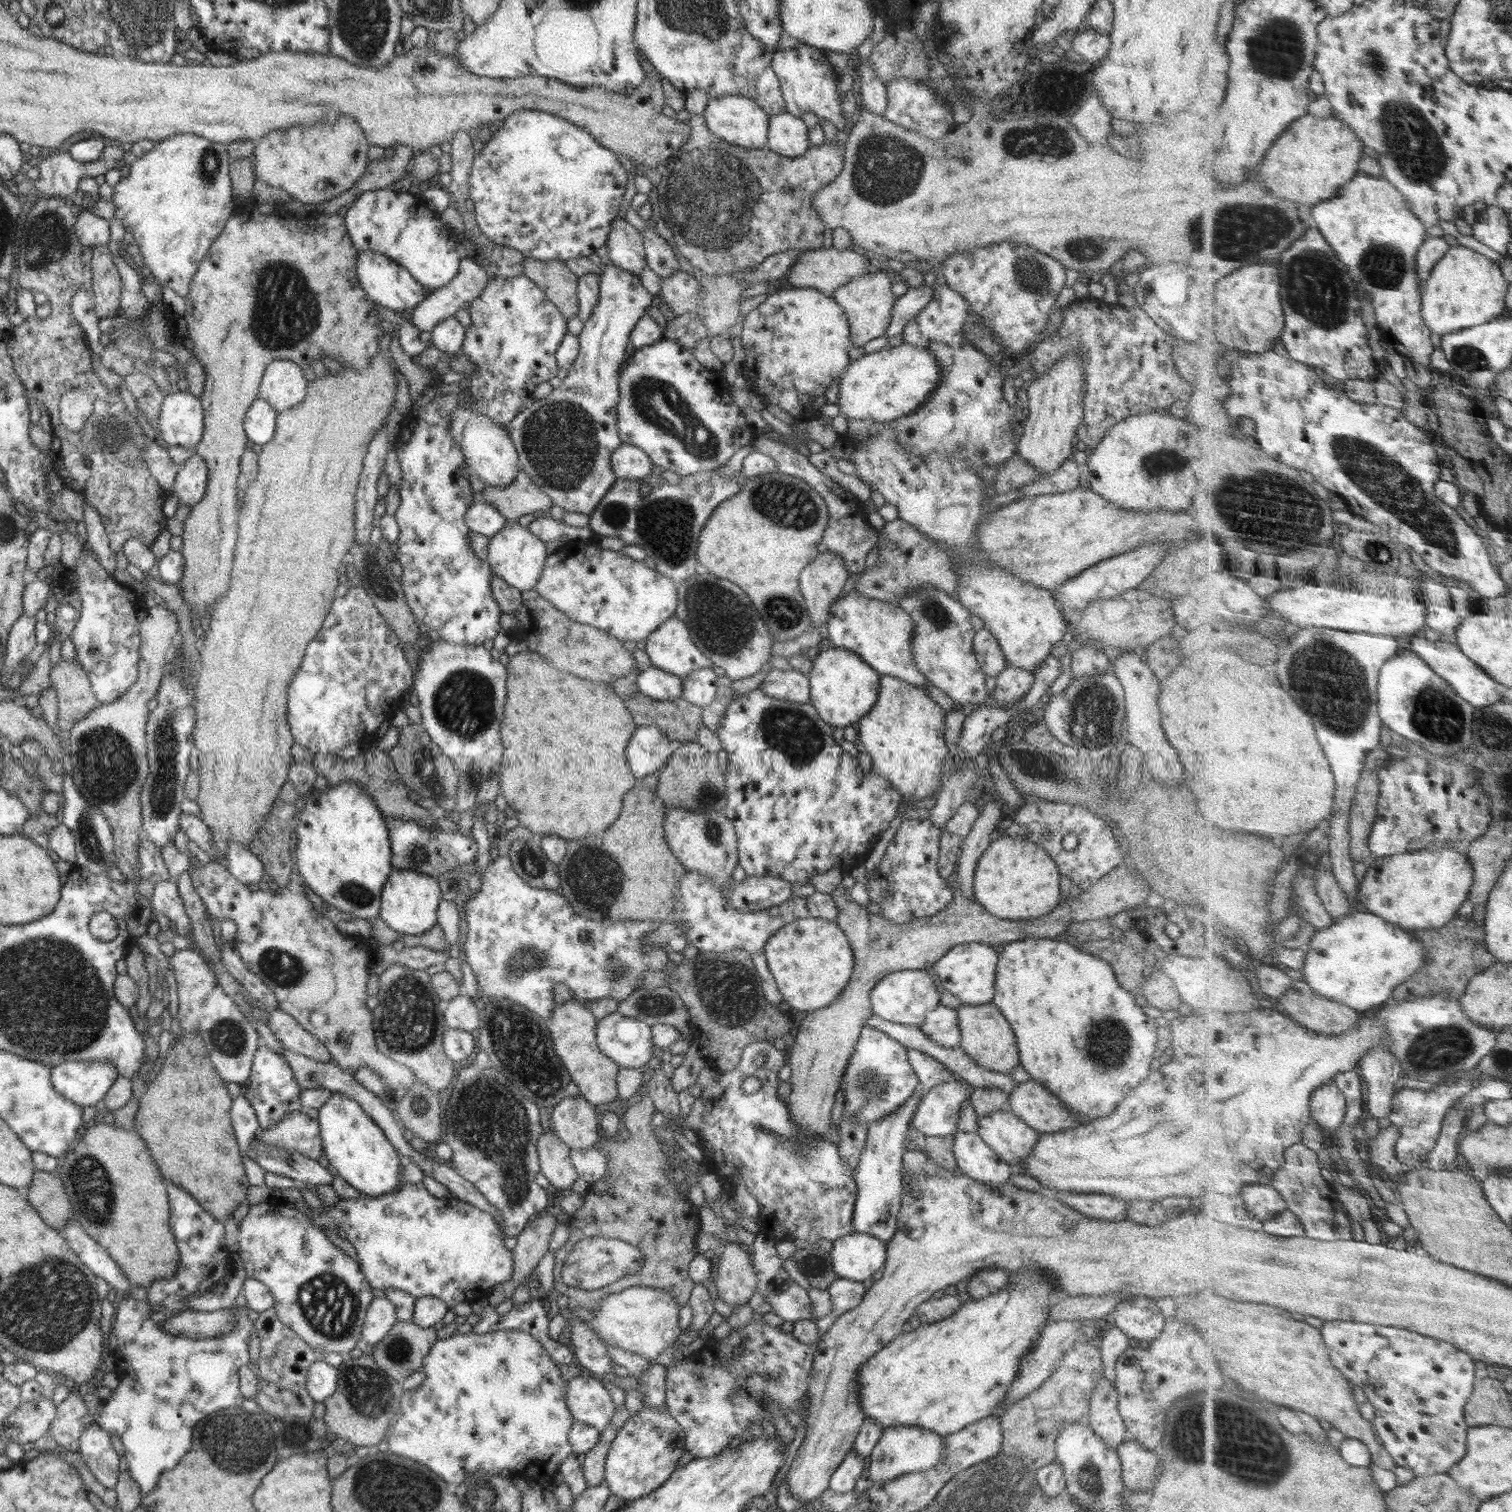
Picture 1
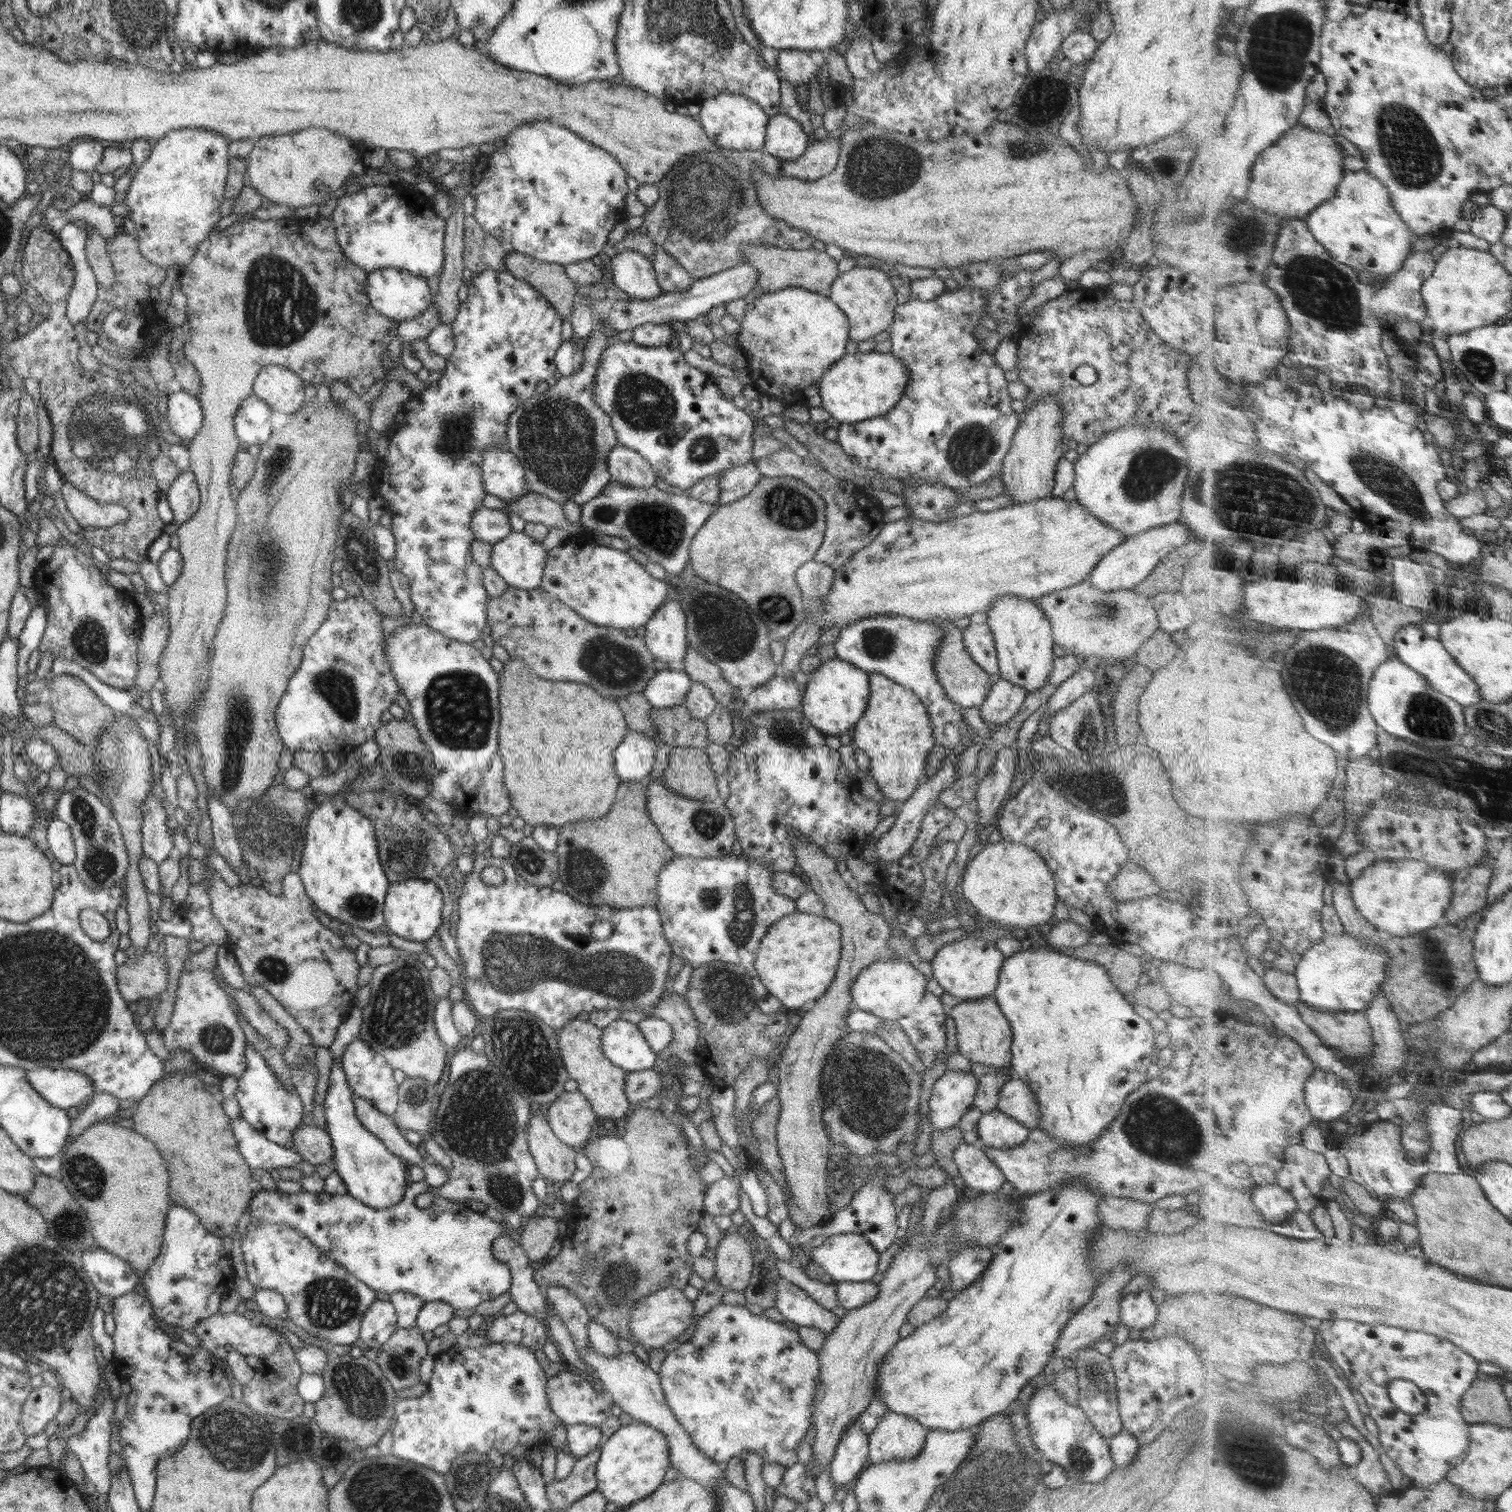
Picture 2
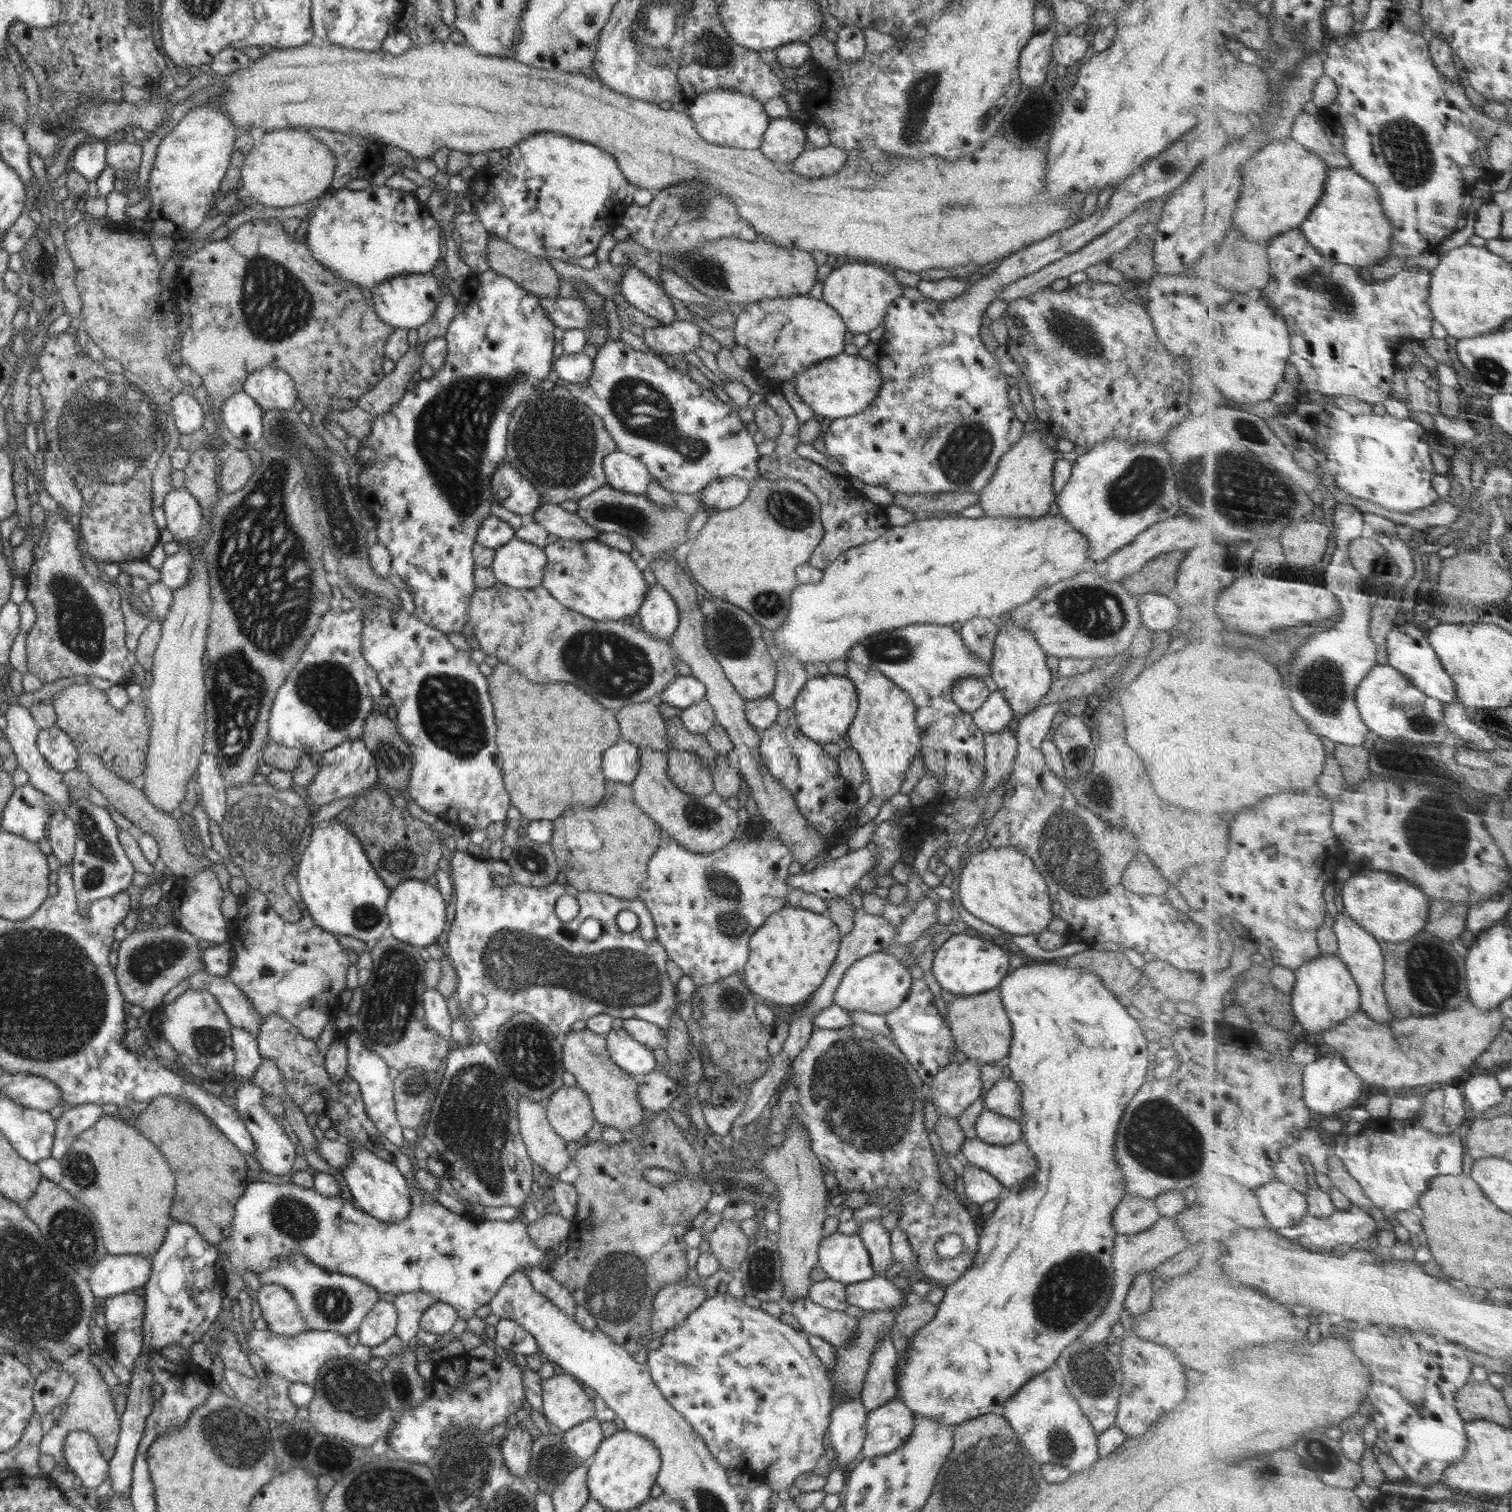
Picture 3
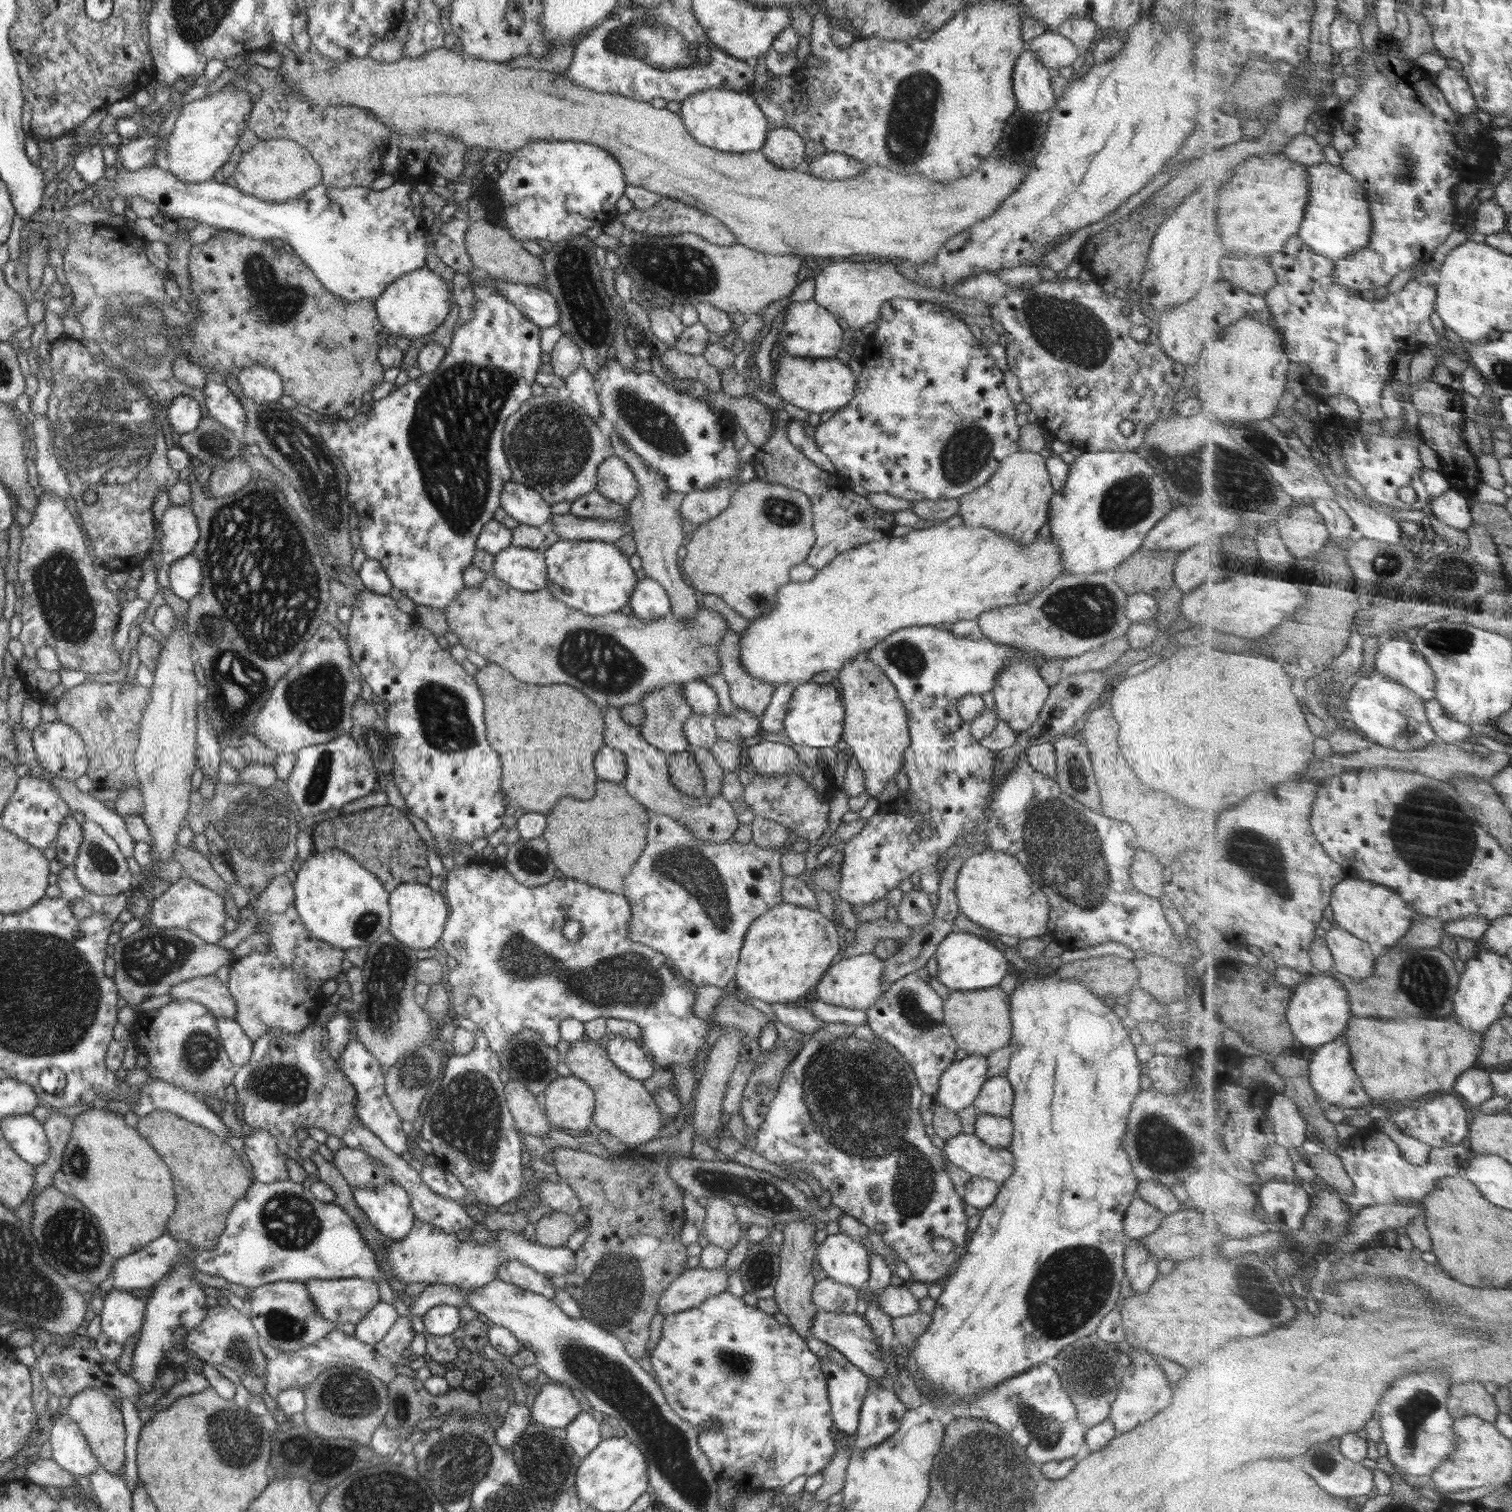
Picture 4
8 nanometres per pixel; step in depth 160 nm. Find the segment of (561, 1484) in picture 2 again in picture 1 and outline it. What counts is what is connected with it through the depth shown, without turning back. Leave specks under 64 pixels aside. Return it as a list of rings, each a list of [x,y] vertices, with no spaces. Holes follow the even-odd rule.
[[[608,1425],[600,1433],[598,1442],[580,1457],[580,1466],[589,1487],[605,1484],[605,1460],[617,1430],[615,1426]]]

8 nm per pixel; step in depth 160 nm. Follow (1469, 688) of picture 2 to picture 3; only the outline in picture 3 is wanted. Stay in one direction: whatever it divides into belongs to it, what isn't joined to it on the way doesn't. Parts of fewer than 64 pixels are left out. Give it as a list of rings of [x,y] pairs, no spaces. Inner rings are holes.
[[[1412,624],[1398,625],[1389,633],[1388,646],[1390,652],[1389,664],[1412,678],[1414,685],[1420,691],[1446,703],[1459,702],[1458,685],[1456,685],[1454,678],[1450,676],[1449,671],[1445,669],[1440,655],[1430,643],[1429,634],[1426,634],[1424,630],[1412,626]]]

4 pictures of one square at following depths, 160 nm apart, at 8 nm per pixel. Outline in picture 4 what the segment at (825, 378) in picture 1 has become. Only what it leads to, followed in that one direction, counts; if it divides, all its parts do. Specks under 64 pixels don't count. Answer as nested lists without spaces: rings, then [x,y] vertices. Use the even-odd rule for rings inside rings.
[[[813,298],[802,302],[790,303],[784,311],[783,325],[779,328],[777,340],[780,340],[783,350],[790,356],[806,358],[835,358],[842,350],[842,326],[838,324],[837,316],[820,306]]]

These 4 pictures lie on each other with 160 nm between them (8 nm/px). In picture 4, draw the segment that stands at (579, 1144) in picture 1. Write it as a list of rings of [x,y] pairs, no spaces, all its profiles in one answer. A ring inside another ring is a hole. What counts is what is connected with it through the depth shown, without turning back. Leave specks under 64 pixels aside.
[[[559,1076],[545,1088],[541,1100],[547,1118],[561,1130],[587,1133],[593,1121],[595,1096],[582,1079]]]

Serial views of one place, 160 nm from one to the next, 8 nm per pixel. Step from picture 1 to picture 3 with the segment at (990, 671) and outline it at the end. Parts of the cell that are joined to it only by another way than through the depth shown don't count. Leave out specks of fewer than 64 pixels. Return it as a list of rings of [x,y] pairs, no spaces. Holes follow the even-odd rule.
[[[975,617],[962,623],[959,631],[963,646],[966,646],[976,660],[991,664],[997,634],[995,622],[988,618]]]

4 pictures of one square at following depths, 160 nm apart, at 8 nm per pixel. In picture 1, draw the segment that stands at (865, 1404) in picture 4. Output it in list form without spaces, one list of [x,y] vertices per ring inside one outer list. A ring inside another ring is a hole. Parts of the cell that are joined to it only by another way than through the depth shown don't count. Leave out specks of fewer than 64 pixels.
[[[894,1425],[885,1428],[867,1459],[868,1480],[879,1483],[901,1474],[922,1472],[935,1467],[943,1459],[943,1436],[917,1426]]]

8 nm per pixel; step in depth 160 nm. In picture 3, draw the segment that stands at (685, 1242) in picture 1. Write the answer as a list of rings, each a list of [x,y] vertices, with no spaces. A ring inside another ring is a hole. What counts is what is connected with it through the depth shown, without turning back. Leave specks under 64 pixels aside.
[[[668,1112],[649,1113],[644,1126],[635,1131],[635,1135],[632,1141],[621,1144],[603,1140],[572,1147],[573,1163],[580,1169],[579,1180],[573,1182],[579,1201],[575,1218],[571,1220],[567,1251],[548,1268],[548,1272],[570,1291],[577,1304],[595,1318],[597,1328],[631,1354],[647,1349],[656,1338],[650,1324],[655,1294],[671,1282],[687,1278],[690,1266],[683,1236],[692,1228],[695,1216],[705,1209],[713,1195],[711,1184],[703,1181],[702,1159]],[[651,1168],[680,1174],[680,1179],[665,1187],[654,1186],[644,1181],[643,1176],[644,1170]]]

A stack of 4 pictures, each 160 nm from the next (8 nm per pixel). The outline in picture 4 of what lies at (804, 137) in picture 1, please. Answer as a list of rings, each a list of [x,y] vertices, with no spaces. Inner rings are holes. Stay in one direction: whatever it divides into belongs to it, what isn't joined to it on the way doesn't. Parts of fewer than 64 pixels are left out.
[[[774,128],[769,131],[761,152],[780,169],[804,168],[804,163],[808,160],[805,142],[791,128]]]

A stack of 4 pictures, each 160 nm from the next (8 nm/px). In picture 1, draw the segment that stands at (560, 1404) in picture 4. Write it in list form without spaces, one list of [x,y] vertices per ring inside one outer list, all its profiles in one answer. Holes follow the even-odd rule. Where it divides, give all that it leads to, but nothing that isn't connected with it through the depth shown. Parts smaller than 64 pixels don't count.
[[[587,1374],[576,1376],[566,1385],[566,1404],[573,1418],[599,1430],[611,1424],[617,1407],[602,1382]]]

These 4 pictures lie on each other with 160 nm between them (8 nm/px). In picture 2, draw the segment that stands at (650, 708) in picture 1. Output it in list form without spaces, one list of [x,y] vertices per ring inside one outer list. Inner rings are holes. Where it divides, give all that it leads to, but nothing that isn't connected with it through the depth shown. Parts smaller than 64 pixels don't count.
[[[684,705],[670,708],[651,707],[647,716],[650,716],[657,735],[669,748],[705,750],[710,741],[705,722],[696,720]]]

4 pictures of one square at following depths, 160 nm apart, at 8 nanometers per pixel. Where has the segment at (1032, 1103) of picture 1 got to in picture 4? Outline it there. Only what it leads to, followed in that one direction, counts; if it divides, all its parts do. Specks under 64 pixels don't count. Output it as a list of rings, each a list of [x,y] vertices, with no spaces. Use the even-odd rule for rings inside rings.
[[[991,1076],[982,1085],[973,1106],[979,1113],[998,1117],[1010,1117],[1014,1104],[1014,1092],[1006,1077]]]

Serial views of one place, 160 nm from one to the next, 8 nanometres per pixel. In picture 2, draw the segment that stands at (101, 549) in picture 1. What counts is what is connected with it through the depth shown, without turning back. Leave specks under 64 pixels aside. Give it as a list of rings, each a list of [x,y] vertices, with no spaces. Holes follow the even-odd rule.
[[[64,480],[60,492],[70,514],[84,528],[111,527],[124,522],[129,517],[123,506],[114,503],[98,504],[86,493]]]

